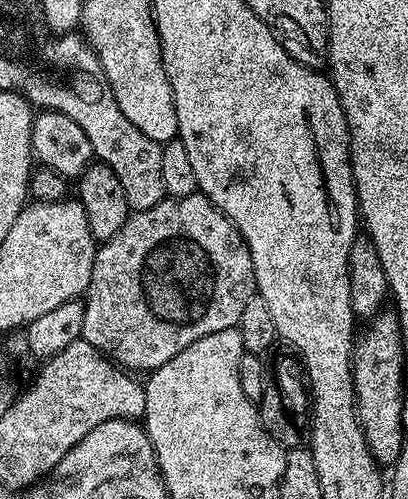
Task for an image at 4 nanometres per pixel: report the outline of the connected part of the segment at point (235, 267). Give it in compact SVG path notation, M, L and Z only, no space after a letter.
M202 193L180 199L165 197L160 203L153 205L153 209L128 214L122 229L111 239L98 244L93 261L93 273L89 277L89 285L85 292L84 325L81 338L89 341L89 345L93 345L108 359L128 372L150 373L161 365L165 365L165 361L177 357L177 353L181 353L181 349L193 345L193 341L201 341L201 337L209 337L209 333L221 333L225 329L236 326L241 317L241 309L245 309L249 297L253 297L255 294L257 292L255 274L253 273L253 257L249 253L249 245L245 245L238 229Z

